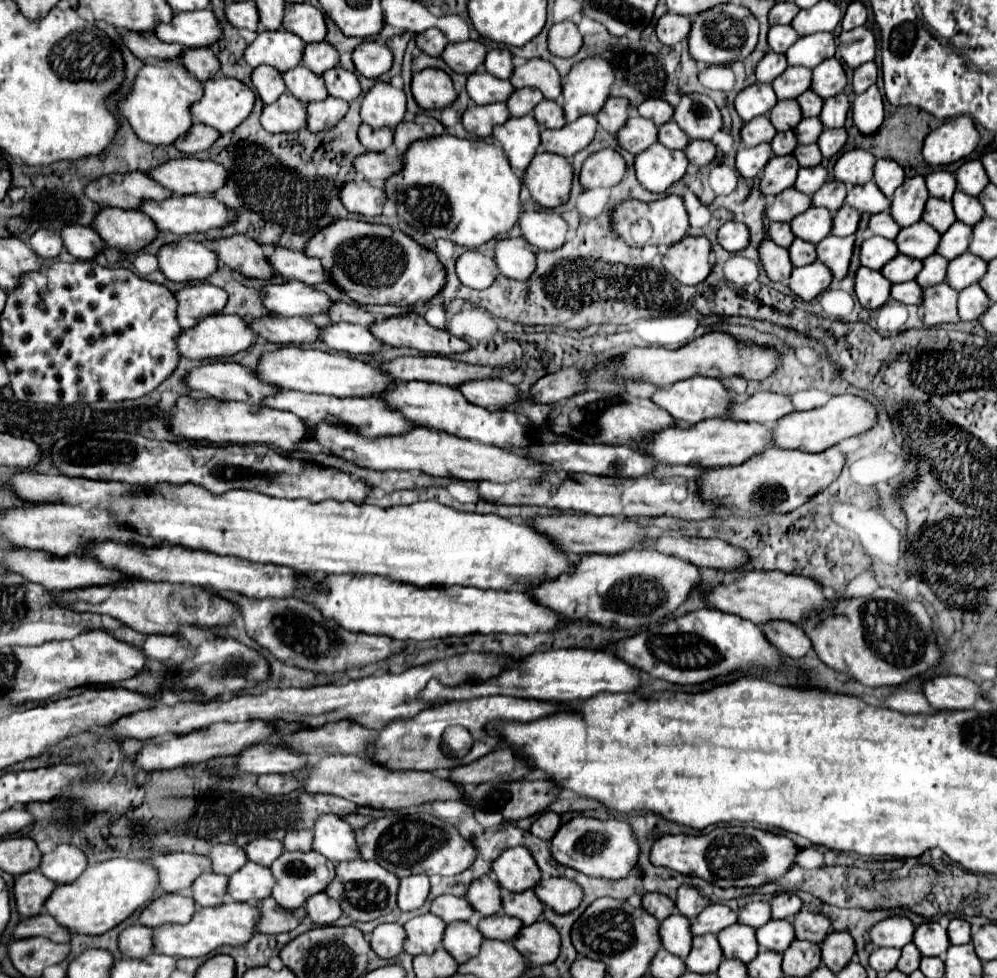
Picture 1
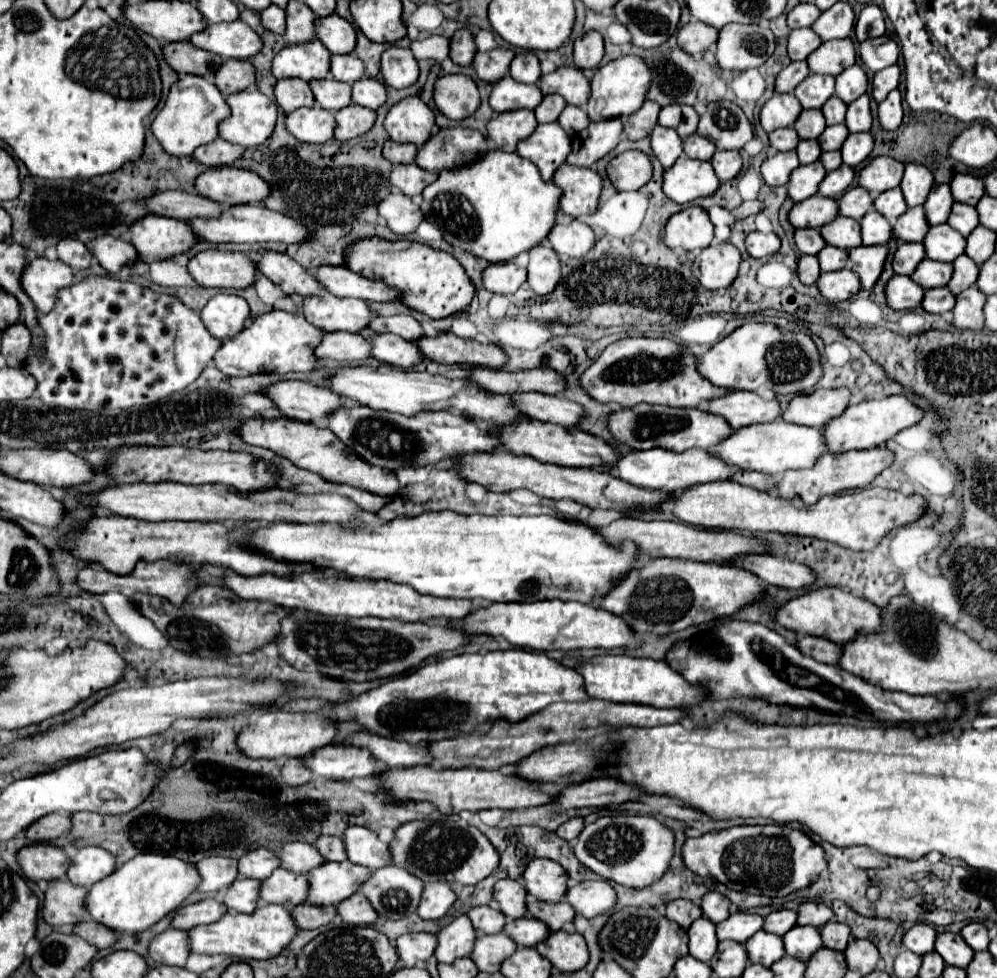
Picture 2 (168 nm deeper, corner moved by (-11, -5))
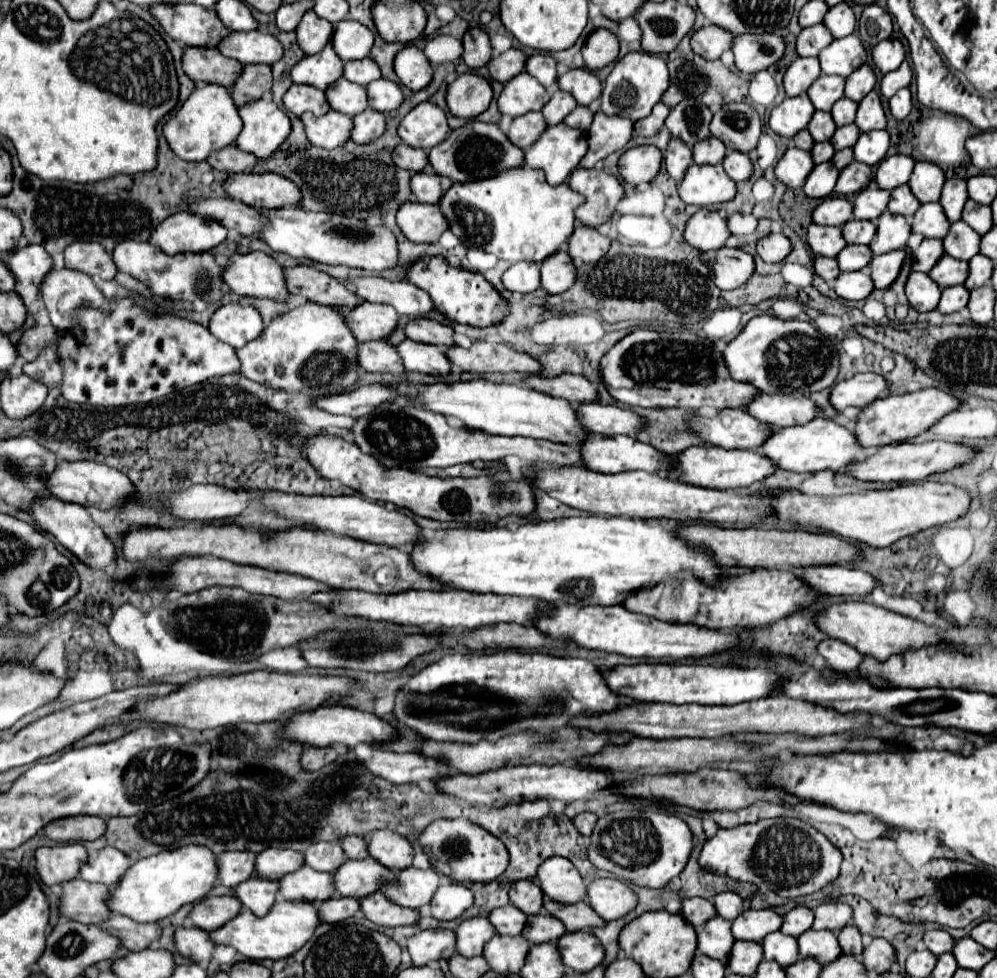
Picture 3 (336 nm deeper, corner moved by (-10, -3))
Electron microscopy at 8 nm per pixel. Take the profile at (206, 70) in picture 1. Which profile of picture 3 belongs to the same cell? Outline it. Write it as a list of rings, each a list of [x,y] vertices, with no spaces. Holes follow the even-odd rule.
[[[243,65],[243,71],[239,79],[233,83],[231,97],[235,105],[245,105],[253,99],[263,97],[265,91],[271,89],[273,77],[271,77],[271,67],[267,65]]]

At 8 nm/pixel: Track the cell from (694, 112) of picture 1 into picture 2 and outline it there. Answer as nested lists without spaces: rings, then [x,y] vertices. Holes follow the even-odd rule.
[[[718,101],[710,103],[708,111],[700,117],[698,135],[714,141],[718,149],[740,151],[754,137],[754,127],[736,103]]]

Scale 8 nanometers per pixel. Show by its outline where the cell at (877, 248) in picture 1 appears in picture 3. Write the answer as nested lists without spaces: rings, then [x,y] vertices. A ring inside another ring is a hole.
[[[923,239],[921,245],[917,249],[913,249],[915,263],[911,265],[911,269],[927,273],[937,263],[937,259],[941,255],[943,255],[943,243],[941,243],[941,239]]]

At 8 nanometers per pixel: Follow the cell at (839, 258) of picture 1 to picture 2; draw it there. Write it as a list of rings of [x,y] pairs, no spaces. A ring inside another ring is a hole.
[[[876,245],[876,247],[856,247],[850,249],[850,261],[848,267],[860,275],[862,289],[872,289],[874,283],[878,281],[884,263],[888,257],[888,247],[886,245]]]

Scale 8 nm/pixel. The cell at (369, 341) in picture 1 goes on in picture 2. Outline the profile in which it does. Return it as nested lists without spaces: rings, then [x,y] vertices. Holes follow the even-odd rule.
[[[392,333],[374,335],[370,337],[370,341],[372,341],[372,353],[378,361],[390,363],[400,369],[410,369],[414,365],[420,365],[426,359],[416,343],[396,337]]]

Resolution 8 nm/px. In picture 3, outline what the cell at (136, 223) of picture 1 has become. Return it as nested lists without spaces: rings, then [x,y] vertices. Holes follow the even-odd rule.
[[[183,211],[159,223],[159,227],[151,231],[149,241],[151,245],[159,247],[163,253],[177,255],[185,251],[191,253],[207,251],[219,245],[221,241],[225,241],[225,237],[227,237],[227,229],[221,227],[219,223]]]

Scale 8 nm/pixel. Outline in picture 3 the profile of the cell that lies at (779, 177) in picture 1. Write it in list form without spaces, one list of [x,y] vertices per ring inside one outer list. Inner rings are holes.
[[[831,163],[815,165],[813,171],[811,171],[811,175],[807,175],[807,179],[805,179],[805,183],[803,183],[805,195],[817,197],[817,199],[829,197],[829,195],[833,193],[837,175],[839,175],[839,171],[835,171],[835,167],[833,167]]]

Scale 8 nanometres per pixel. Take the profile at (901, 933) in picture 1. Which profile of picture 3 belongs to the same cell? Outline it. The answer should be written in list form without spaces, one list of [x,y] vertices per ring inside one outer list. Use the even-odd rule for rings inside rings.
[[[933,929],[933,931],[925,931],[923,943],[925,943],[927,949],[933,951],[933,955],[941,955],[941,953],[951,951],[953,937],[943,929]]]

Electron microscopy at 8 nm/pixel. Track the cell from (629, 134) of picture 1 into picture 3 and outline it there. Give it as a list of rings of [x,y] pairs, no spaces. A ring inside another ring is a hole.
[[[671,137],[665,151],[665,167],[669,175],[675,181],[681,181],[689,163],[691,163],[691,147],[687,147],[687,143],[683,143],[681,139]]]

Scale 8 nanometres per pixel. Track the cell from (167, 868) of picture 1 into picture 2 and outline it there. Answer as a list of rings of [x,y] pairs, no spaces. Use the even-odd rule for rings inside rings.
[[[206,857],[196,867],[202,877],[198,891],[222,891],[238,879],[238,859],[232,857]]]

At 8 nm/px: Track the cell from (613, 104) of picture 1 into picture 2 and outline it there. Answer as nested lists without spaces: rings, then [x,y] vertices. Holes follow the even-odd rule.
[[[646,101],[640,111],[632,113],[632,117],[628,117],[624,123],[624,133],[628,135],[628,139],[638,141],[648,137],[654,125],[658,123],[658,113],[660,113],[660,105],[656,105],[654,101]]]

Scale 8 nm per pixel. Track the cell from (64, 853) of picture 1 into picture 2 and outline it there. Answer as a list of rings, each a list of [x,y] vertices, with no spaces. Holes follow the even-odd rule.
[[[82,847],[74,857],[66,877],[74,885],[90,887],[100,879],[108,877],[116,869],[116,859],[110,851],[102,847]]]

